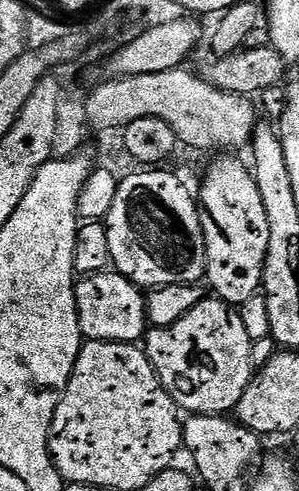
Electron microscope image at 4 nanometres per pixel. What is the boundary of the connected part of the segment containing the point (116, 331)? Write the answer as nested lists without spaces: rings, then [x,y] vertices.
[[[105,270],[95,276],[81,279],[76,285],[76,305],[80,335],[88,340],[136,344],[143,341],[149,331],[145,293],[115,270]]]

